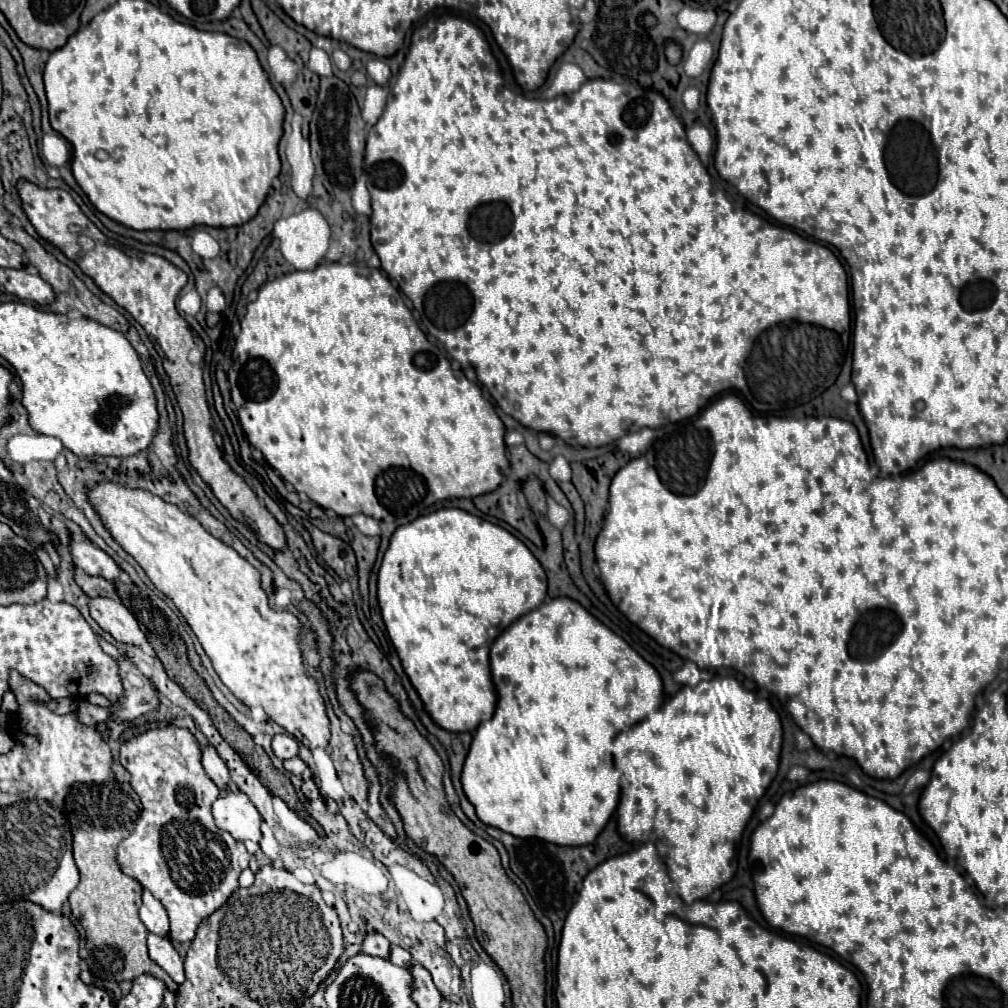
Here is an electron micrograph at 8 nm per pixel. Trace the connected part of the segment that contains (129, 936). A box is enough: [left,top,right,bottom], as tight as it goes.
[65,782,178,992]

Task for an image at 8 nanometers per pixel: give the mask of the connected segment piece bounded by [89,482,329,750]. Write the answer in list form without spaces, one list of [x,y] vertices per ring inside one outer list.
[[[99,482],[89,492],[89,500],[103,518],[115,542],[139,562],[139,566],[147,572],[157,590],[169,596],[179,608],[179,612],[185,616],[185,620],[197,634],[203,650],[211,658],[213,668],[217,670],[223,684],[247,708],[261,706],[271,720],[275,720],[307,748],[325,748],[329,744],[329,716],[317,680],[311,678],[303,666],[303,624],[295,614],[287,610],[269,608],[267,594],[261,588],[261,574],[231,546],[223,544],[221,540],[215,540],[215,536],[211,536],[193,516],[187,516],[173,504],[159,500],[159,496],[151,492],[131,490],[111,482]]]

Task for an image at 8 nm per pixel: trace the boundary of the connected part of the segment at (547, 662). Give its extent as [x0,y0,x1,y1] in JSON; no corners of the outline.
[461,596,663,846]

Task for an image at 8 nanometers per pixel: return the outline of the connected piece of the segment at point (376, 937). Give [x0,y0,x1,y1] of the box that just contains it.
[363,932,391,958]

